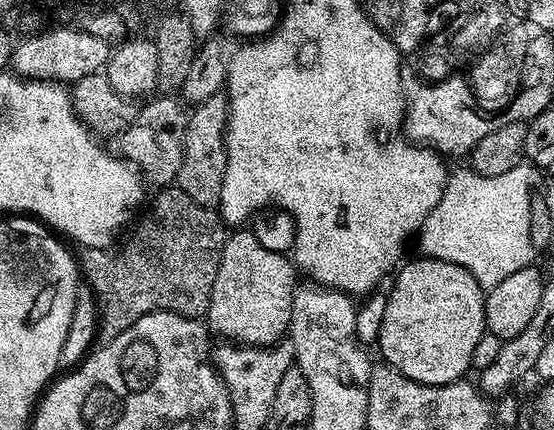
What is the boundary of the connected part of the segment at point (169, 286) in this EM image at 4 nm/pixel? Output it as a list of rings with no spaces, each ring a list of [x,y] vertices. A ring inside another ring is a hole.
[[[178,186],[164,187],[160,189],[155,200],[152,202],[149,208],[149,216],[145,217],[132,232],[127,242],[117,251],[103,247],[101,249],[93,249],[91,247],[82,247],[78,253],[77,260],[84,273],[89,272],[88,279],[92,285],[93,290],[97,293],[98,303],[98,326],[96,328],[95,340],[99,346],[105,344],[111,344],[113,340],[117,338],[126,330],[131,327],[141,318],[141,316],[152,314],[153,311],[171,311],[177,315],[185,315],[190,318],[204,317],[207,313],[207,308],[210,304],[210,296],[213,288],[213,282],[217,276],[217,268],[220,267],[221,256],[223,255],[224,244],[227,239],[227,230],[225,224],[220,217],[218,211],[214,207],[205,207],[197,204],[195,200],[186,196],[183,189]]]

